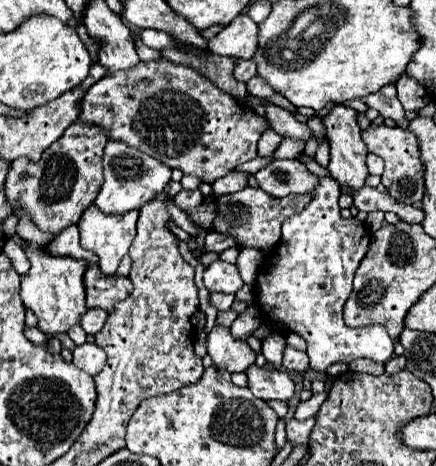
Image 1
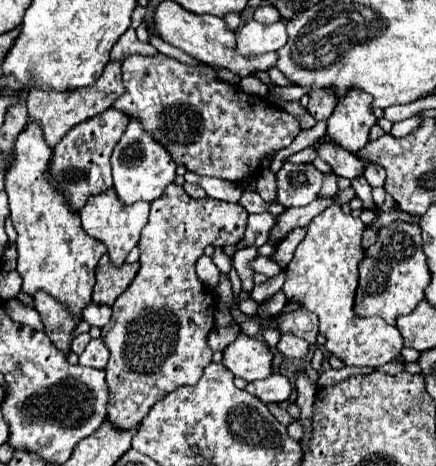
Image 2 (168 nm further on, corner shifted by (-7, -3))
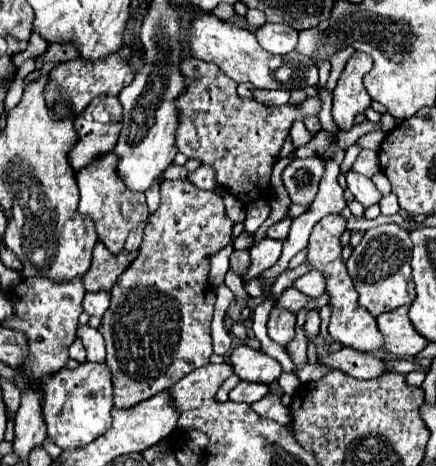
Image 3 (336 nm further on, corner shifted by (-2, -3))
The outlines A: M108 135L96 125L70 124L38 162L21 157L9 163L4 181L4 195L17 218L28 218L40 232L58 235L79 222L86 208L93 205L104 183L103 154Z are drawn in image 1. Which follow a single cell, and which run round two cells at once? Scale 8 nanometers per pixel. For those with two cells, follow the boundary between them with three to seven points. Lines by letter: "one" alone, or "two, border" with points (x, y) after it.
A: one

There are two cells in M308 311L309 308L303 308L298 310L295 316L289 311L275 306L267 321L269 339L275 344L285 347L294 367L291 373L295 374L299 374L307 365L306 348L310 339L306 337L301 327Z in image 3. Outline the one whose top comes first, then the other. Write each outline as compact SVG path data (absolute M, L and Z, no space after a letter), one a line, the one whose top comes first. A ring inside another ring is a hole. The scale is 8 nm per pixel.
M275 306L272 308L267 321L269 339L282 347L288 347L295 337L296 323L297 318L295 315Z
M303 308L301 310L298 310L298 313L296 314L297 323L296 323L296 333L295 337L292 340L292 342L288 345L288 347L285 347L286 352L288 352L288 355L290 359L292 360L293 364L293 371L291 373L299 374L303 367L307 365L307 355L306 355L306 348L309 344L309 338L306 337L306 334L302 331L302 324L304 323L304 320L306 319L307 312L309 311L309 308Z

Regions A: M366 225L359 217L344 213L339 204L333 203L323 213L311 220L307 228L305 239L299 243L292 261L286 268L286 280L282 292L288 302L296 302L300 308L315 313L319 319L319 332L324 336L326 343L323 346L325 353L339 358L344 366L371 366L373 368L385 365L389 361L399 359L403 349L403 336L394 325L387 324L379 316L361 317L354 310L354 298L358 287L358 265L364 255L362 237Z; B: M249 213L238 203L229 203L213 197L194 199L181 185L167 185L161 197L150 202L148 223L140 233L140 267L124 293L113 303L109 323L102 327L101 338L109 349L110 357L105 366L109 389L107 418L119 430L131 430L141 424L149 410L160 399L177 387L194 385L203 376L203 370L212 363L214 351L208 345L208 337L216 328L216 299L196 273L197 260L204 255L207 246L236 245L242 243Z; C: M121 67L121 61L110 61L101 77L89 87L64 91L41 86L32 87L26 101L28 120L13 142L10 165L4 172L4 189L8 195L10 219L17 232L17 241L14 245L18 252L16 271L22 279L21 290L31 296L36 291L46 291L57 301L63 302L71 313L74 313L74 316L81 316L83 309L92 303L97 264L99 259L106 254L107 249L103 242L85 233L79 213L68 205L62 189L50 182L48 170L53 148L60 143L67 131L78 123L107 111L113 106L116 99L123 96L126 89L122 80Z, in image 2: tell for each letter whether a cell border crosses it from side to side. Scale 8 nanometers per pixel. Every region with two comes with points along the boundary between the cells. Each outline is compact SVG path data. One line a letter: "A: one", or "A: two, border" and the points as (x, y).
A: one
B: one
C: two, border (28, 118), (33, 117), (39, 122), (44, 139), (53, 147)

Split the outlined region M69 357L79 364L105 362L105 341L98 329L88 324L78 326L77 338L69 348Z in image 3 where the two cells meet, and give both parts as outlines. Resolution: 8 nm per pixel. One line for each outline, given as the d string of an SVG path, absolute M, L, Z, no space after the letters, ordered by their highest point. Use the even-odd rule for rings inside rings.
M88 324L78 326L77 338L82 340L82 343L84 344L86 362L105 362L105 341L98 329L92 328Z
M76 338L69 348L69 357L76 360L79 364L86 362L86 353L82 340Z

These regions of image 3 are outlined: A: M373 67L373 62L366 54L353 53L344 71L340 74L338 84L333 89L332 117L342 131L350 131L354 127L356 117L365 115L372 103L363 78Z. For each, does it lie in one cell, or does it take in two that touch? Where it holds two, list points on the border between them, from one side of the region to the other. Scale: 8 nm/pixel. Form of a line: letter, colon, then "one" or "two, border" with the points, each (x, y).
A: one

